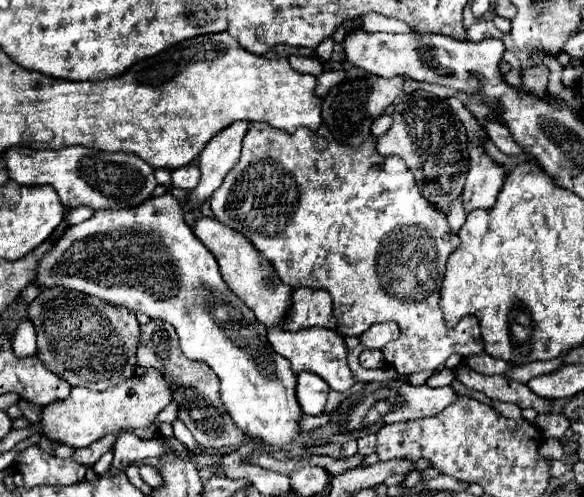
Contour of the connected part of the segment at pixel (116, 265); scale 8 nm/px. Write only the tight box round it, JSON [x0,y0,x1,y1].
[36,193,302,449]

